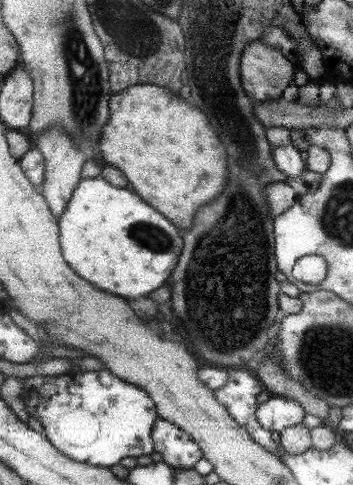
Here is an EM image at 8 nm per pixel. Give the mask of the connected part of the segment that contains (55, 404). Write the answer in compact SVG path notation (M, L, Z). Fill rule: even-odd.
M108 369L50 378L31 376L22 381L26 411L41 422L48 440L70 460L108 468L123 458L137 459L155 451L152 427L159 418L155 401L143 388L121 380Z

